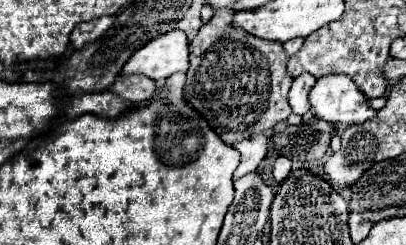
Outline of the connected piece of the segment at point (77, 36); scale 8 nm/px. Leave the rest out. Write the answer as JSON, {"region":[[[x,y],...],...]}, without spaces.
{"region":[[[98,17],[98,19],[92,19],[92,21],[84,21],[84,23],[78,23],[70,35],[70,41],[76,49],[82,49],[82,45],[86,43],[94,43],[98,41],[112,25],[114,25],[116,17]]]}

